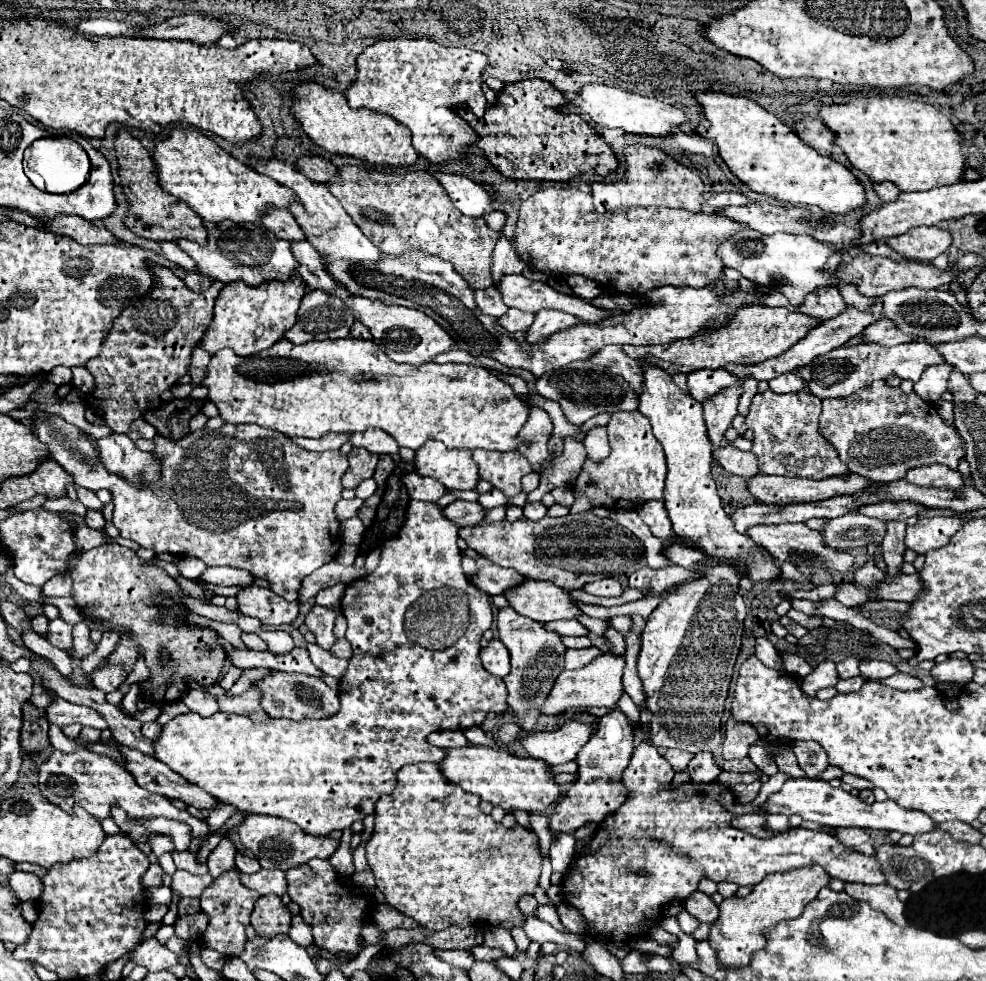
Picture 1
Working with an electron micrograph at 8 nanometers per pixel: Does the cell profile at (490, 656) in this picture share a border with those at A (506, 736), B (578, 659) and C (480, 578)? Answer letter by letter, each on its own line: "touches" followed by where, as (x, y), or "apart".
A: apart
B: apart
C: apart

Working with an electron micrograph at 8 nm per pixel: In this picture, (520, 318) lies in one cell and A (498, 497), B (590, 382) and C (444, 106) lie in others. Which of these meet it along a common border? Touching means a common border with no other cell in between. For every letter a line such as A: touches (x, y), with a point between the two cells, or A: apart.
A: apart
B: apart
C: apart

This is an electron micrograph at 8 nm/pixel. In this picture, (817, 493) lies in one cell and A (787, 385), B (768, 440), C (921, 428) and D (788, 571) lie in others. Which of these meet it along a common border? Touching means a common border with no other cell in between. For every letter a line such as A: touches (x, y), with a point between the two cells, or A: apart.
A: apart
B: touches (803, 477)
C: touches (862, 476)
D: apart

